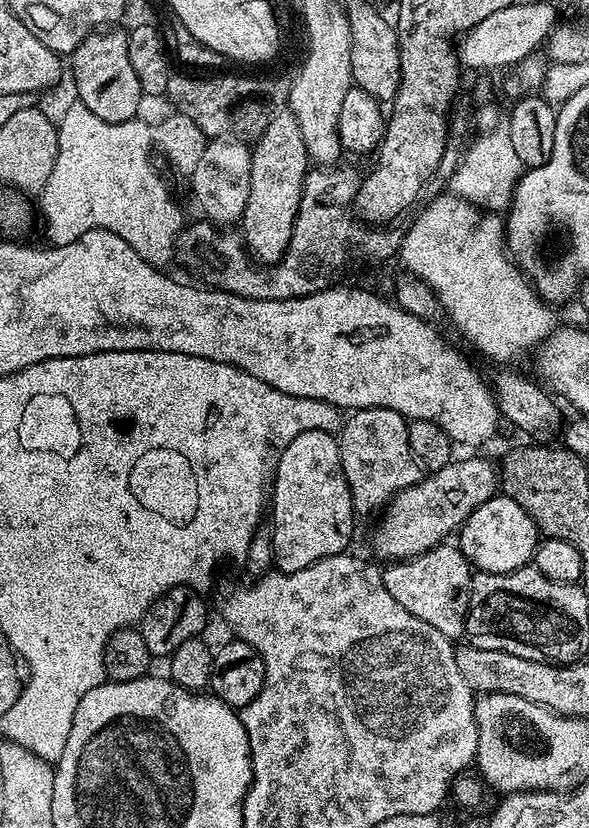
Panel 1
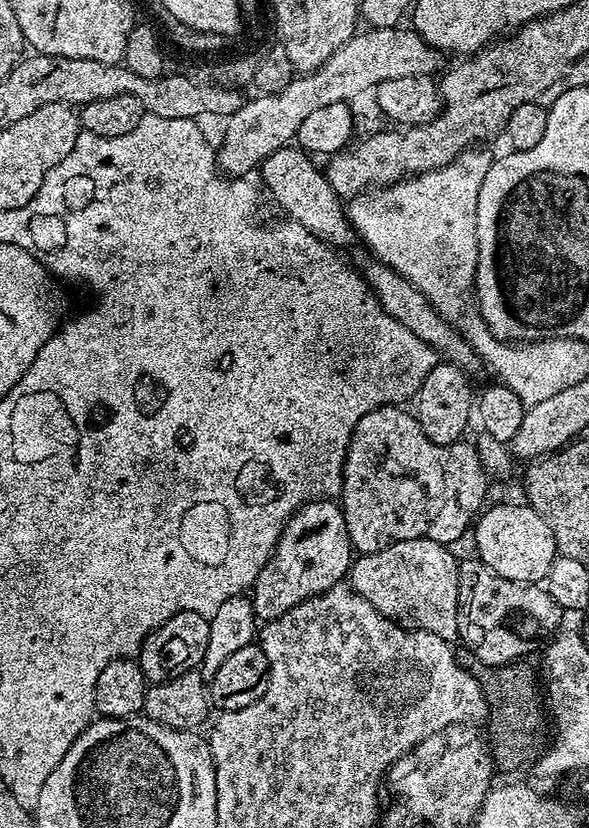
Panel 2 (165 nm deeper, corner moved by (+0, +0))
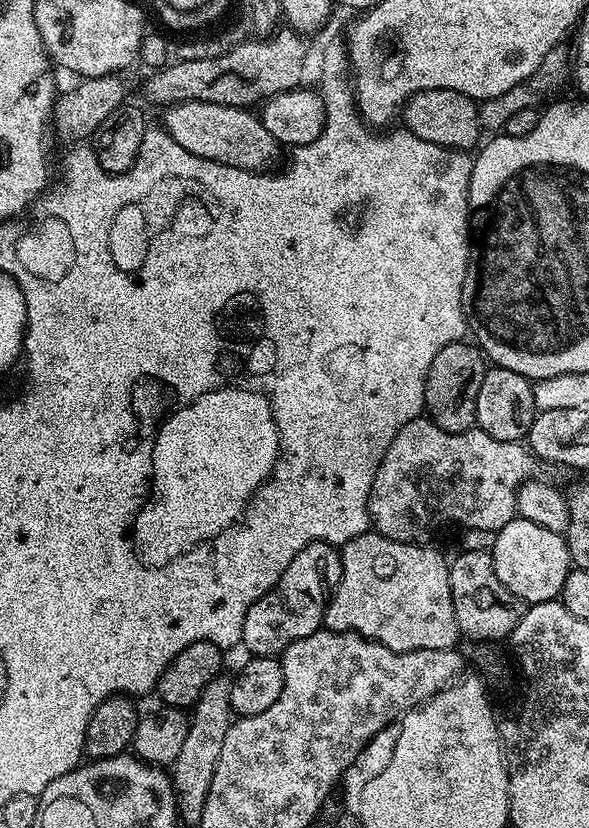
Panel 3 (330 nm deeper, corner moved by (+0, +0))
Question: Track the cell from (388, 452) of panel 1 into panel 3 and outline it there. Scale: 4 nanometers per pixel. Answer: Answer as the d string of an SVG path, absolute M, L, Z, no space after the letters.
M411 420L398 430L374 474L368 499L368 519L380 535L403 544L427 541L427 536L434 535L443 524L457 524L460 528L495 534L502 526L517 519L516 496L532 476L532 463L533 457L523 443L498 441L477 426L466 432L447 432L433 420Z

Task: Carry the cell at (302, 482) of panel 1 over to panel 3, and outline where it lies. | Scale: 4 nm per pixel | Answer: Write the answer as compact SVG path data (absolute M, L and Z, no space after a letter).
M319 540L303 548L294 558L294 562L290 562L290 566L286 566L282 578L278 578L275 586L266 594L262 594L262 598L258 598L258 602L254 602L254 606L250 606L250 610L246 610L246 622L242 626L242 638L240 639L242 648L245 648L252 656L276 658L294 642L298 642L300 638L306 638L310 634L321 631L324 611L328 609L329 599L341 578L340 553L333 545L323 544Z

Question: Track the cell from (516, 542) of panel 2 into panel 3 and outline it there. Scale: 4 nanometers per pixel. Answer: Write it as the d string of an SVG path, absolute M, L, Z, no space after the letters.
M521 518L512 520L506 526L502 526L499 532L495 533L496 540L490 545L492 553L492 565L494 574L498 574L498 582L510 590L525 605L546 602L559 597L562 590L562 582L566 582L566 574L573 567L572 557L568 555L568 541L561 533L548 530L535 522Z

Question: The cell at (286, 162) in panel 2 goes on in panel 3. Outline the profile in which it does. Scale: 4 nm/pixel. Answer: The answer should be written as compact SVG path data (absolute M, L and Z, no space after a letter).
M182 102L181 104L170 104L163 109L164 121L162 127L182 150L190 150L190 154L198 154L198 158L206 158L214 162L222 162L226 166L234 166L251 172L263 172L276 160L276 155L282 152L281 145L276 143L274 134L266 130L266 126L260 121L255 111L246 108L235 108L234 106L218 106L210 102Z

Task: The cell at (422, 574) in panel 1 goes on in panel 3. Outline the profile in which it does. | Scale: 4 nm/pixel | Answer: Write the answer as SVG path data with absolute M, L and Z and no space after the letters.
M375 530L364 532L339 549L342 578L324 611L323 627L329 632L357 632L367 640L377 640L395 652L455 649L462 633L454 618L454 602L450 594L450 564L436 548L423 543L403 544L380 535Z

